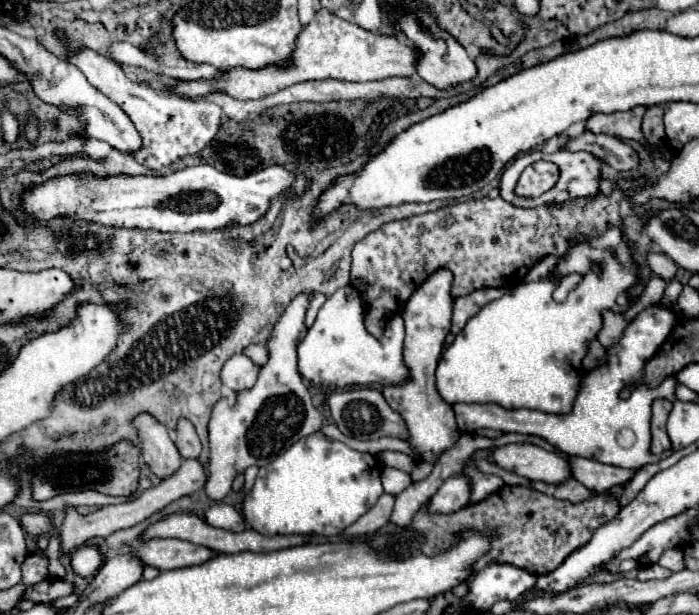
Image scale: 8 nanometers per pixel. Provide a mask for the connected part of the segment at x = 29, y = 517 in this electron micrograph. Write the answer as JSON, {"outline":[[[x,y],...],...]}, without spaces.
{"outline":[[[24,514],[20,522],[30,536],[52,536],[54,532],[54,524],[46,514]]]}

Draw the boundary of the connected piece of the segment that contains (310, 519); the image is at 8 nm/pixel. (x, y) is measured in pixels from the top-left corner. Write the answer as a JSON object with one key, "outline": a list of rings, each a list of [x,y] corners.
{"outline":[[[314,432],[260,468],[252,490],[242,500],[242,516],[260,534],[312,532],[318,536],[338,536],[384,494],[380,468],[376,456],[352,450],[344,442]]]}

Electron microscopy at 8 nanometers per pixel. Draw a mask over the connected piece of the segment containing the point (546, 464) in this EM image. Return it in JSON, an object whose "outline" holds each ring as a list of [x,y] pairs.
{"outline":[[[534,444],[496,446],[488,454],[488,460],[532,482],[542,480],[548,484],[560,484],[570,478],[568,468],[564,468],[564,458]]]}

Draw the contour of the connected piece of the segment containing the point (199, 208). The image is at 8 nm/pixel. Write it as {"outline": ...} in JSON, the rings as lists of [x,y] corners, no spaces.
{"outline":[[[208,164],[184,168],[168,176],[108,176],[92,178],[86,174],[62,176],[48,180],[24,192],[24,210],[34,220],[50,220],[60,214],[86,218],[106,226],[120,228],[152,228],[160,232],[194,232],[194,230],[226,230],[232,226],[248,226],[258,222],[276,196],[302,196],[310,186],[304,172],[270,166],[250,176],[230,176]]]}

